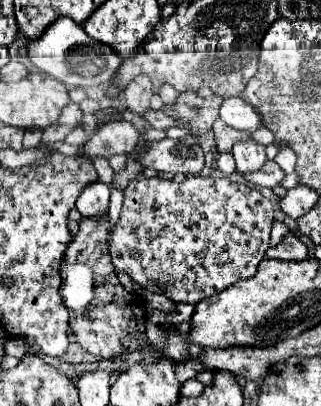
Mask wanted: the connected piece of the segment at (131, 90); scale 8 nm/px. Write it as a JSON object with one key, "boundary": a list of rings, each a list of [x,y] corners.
{"boundary":[[[136,76],[126,88],[124,88],[124,96],[126,96],[126,106],[130,112],[134,114],[142,114],[150,108],[150,98],[152,98],[152,82],[148,82],[148,78],[144,76]]]}

